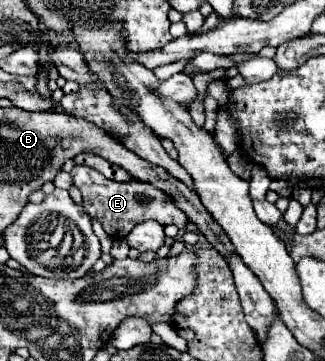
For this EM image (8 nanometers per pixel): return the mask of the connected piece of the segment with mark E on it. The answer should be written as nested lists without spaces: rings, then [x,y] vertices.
[[[76,167],[70,171],[72,173],[72,179],[74,179],[74,185],[82,191],[82,207],[84,211],[98,219],[104,227],[104,231],[110,235],[110,237],[126,237],[132,227],[136,223],[142,223],[142,221],[148,221],[148,219],[154,219],[158,221],[160,225],[176,225],[178,229],[186,229],[188,227],[188,217],[184,211],[180,211],[172,197],[168,197],[164,191],[156,189],[152,183],[146,183],[146,181],[124,181],[124,183],[116,183],[112,179],[106,179],[102,173],[98,173],[96,169],[90,169],[90,167]]]

